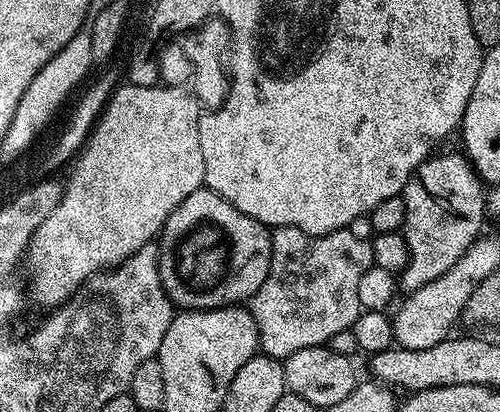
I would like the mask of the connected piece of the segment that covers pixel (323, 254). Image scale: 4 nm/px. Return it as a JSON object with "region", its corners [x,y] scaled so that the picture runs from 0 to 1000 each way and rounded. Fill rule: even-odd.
{"region":[[[576,546],[540,558],[538,667],[498,733],[518,806],[518,845],[532,864],[570,871],[610,842],[652,840],[674,803],[690,803],[708,789],[722,757],[714,694],[722,687],[722,667],[730,667],[730,658],[738,658],[750,633],[742,585],[702,563],[710,561],[692,553],[652,566],[648,575],[620,575],[610,561]]]}

